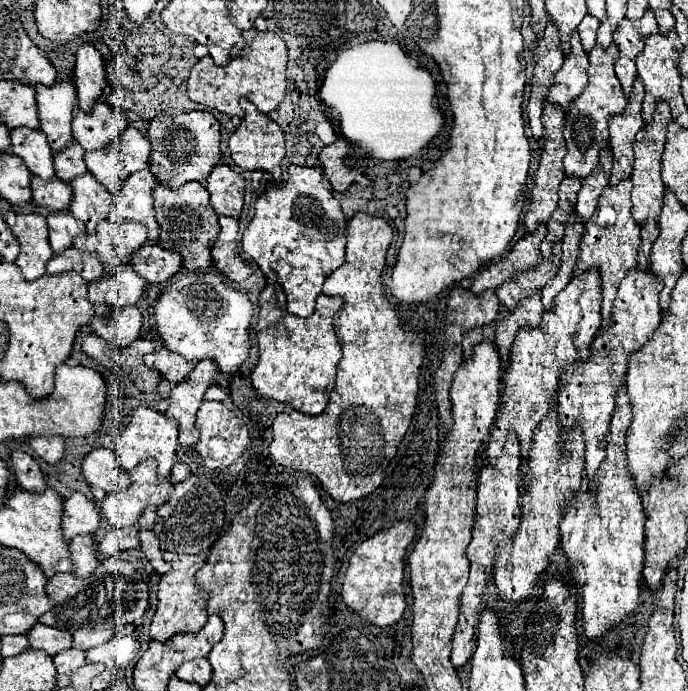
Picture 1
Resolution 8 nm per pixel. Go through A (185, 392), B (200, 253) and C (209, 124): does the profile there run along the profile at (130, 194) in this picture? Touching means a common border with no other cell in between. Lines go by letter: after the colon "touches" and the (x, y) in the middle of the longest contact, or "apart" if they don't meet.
A: apart
B: touches (155, 211)
C: touches (153, 175)

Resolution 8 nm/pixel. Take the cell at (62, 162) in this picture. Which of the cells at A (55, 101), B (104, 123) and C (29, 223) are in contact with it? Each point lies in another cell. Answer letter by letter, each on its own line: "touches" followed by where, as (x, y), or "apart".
A: touches (63, 148)
B: touches (80, 145)
C: apart

